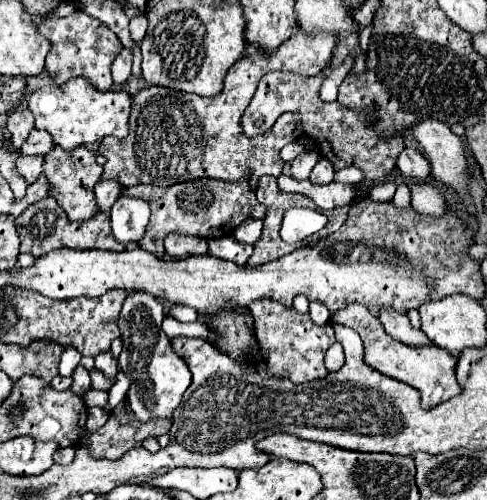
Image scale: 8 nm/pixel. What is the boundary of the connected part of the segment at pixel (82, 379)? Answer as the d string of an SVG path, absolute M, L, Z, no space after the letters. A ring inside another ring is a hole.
M80 364L76 370L74 370L72 378L74 378L72 392L76 392L78 396L80 396L84 390L88 390L88 388L90 388L90 376L88 376L88 370L86 370L82 364Z

